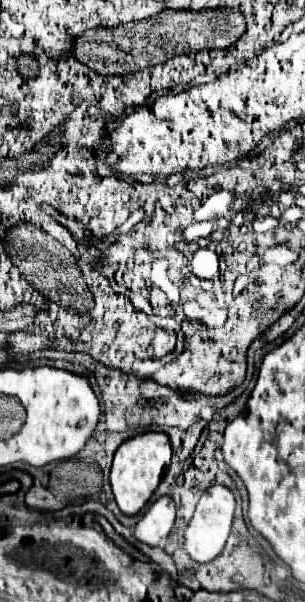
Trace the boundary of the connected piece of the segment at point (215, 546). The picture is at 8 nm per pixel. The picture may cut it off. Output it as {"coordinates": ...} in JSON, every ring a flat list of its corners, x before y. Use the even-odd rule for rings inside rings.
{"coordinates":[[212,484,208,490,204,490,204,494,196,506,196,512,194,512,190,524,184,532,186,550,196,562,210,562,222,552,222,548,230,536,230,528,232,528,232,520,234,520,234,508,236,508,234,494,226,486]]}

